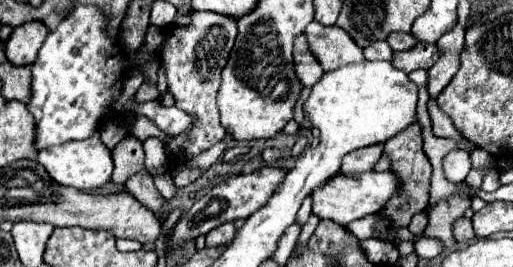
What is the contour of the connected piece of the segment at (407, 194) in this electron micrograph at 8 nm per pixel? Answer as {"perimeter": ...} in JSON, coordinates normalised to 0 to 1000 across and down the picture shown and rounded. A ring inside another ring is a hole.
{"perimeter":[[[819,457],[799,464],[791,487],[784,487],[780,502],[772,502],[768,517],[760,517],[749,547],[749,577],[756,577],[764,592],[764,629],[776,644],[780,674],[784,674],[784,712],[772,742],[764,742],[764,757],[741,794],[745,809],[752,809],[760,824],[764,846],[795,846],[799,816],[834,779],[834,704],[838,704],[838,652],[842,652],[842,622],[834,584],[823,562],[823,472]]]}

